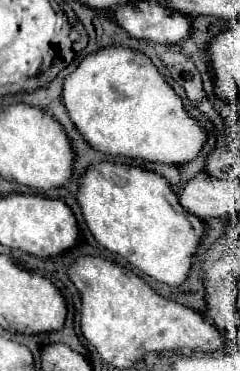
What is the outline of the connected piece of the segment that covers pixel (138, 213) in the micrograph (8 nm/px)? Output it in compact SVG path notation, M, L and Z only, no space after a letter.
M97 162L81 178L77 202L91 234L103 248L127 258L157 282L167 286L185 282L205 228L197 216L177 204L177 196L161 174L127 164Z

